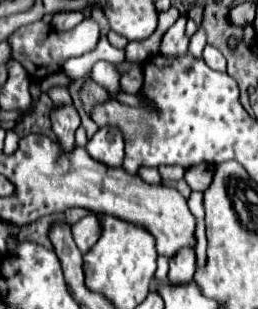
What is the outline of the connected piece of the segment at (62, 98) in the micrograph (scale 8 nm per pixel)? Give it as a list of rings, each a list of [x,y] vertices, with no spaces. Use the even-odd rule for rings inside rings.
[[[54,85],[54,87],[49,90],[48,94],[55,107],[64,105],[64,103],[72,103],[72,99],[70,99],[70,95],[68,95],[66,87],[62,87],[62,85]]]

